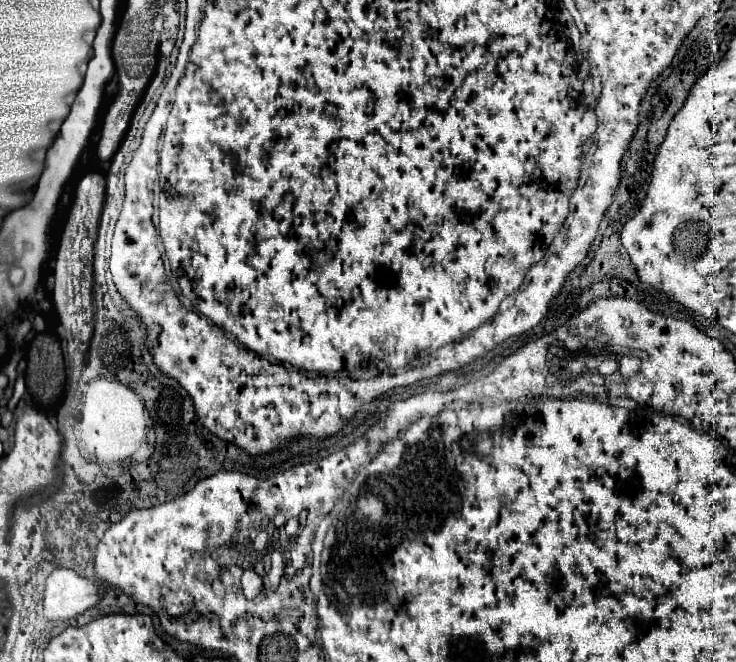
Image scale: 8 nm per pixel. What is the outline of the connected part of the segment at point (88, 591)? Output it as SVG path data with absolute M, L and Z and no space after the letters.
M54 568L46 578L44 616L52 622L70 620L100 600L100 586L68 568Z

